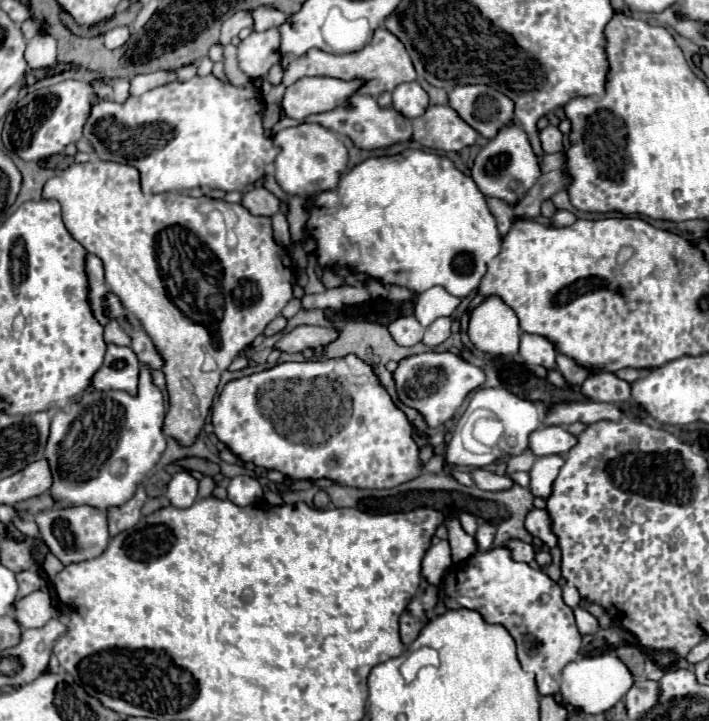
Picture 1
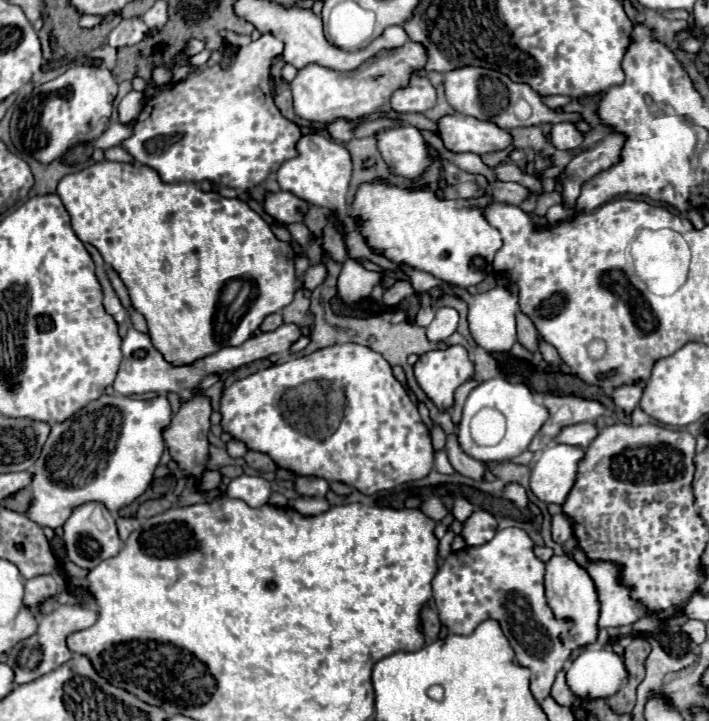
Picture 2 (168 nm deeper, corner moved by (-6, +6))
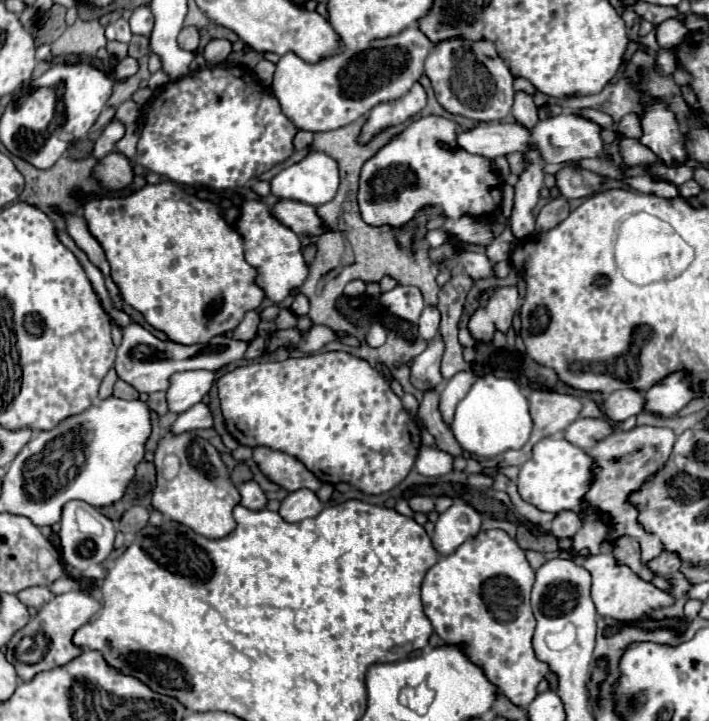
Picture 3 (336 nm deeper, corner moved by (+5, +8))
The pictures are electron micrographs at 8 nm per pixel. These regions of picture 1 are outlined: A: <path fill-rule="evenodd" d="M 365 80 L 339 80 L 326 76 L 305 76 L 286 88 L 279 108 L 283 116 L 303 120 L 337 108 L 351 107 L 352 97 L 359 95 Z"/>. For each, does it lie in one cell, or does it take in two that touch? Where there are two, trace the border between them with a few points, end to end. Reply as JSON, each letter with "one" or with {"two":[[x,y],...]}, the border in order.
{"A":"one"}

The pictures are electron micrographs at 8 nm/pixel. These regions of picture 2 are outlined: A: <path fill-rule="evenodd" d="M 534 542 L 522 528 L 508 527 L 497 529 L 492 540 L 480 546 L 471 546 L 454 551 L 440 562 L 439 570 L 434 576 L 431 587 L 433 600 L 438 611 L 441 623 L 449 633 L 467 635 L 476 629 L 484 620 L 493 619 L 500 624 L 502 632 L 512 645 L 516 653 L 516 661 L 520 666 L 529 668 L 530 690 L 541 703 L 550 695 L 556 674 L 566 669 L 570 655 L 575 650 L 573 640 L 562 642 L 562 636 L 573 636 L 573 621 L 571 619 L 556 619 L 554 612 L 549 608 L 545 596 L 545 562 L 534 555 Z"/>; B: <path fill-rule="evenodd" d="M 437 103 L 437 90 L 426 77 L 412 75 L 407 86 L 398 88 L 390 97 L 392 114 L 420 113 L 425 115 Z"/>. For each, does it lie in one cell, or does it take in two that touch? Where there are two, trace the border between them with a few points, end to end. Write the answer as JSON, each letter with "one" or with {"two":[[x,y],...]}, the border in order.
{"A":"one","B":"one"}

